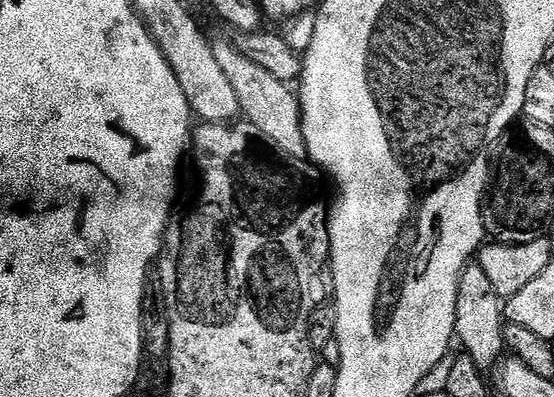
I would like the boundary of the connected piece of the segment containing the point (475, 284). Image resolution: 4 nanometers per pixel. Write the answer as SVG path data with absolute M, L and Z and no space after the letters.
M479 262L469 263L458 281L455 338L464 346L461 347L463 354L474 357L474 365L478 365L485 373L491 372L496 364L505 358L505 322L501 295L494 289L494 285L490 285L486 273L482 273Z

